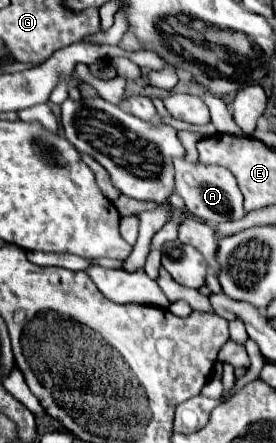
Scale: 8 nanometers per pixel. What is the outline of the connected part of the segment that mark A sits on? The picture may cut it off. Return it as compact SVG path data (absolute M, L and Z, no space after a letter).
M175 159L175 191L183 197L185 207L199 219L209 223L225 223L225 221L239 221L245 217L243 209L243 195L237 187L233 173L217 165L203 165L203 163L189 163L187 159Z

